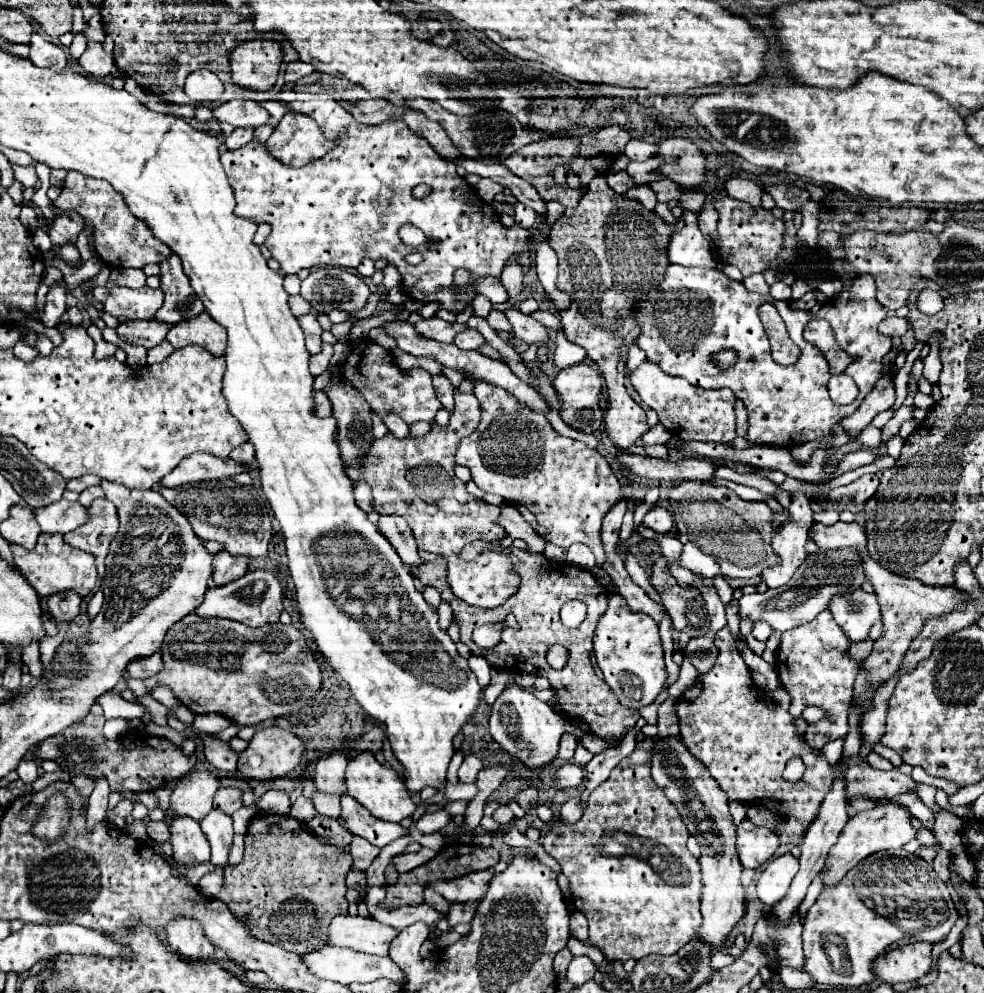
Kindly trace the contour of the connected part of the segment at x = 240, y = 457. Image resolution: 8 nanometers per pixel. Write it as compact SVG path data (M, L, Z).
M243 443L239 447L235 447L229 455L233 461L239 461L241 465L253 465L255 463L255 449L251 443Z

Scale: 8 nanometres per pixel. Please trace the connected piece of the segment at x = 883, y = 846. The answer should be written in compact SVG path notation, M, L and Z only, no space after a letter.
M883 803L879 807L873 807L873 809L867 809L867 811L861 811L857 815L853 815L843 833L839 835L839 841L837 845L829 851L829 857L827 857L827 873L823 877L823 883L825 885L835 885L839 883L845 873L849 869L853 869L861 859L865 859L867 855L871 853L877 853L877 851L891 851L891 849L901 849L903 845L907 845L913 837L917 835L917 829L913 827L913 817L911 817L911 811L905 807L905 805L899 805L899 803Z

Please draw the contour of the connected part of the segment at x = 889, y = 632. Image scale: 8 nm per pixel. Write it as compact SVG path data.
M865 555L863 557L863 571L867 581L873 585L873 591L879 599L881 605L881 615L883 615L883 635L875 641L875 647L871 651L871 655L865 659L865 667L871 673L871 693L867 697L867 701L873 699L873 689L879 685L879 681L887 681L895 669L901 667L903 655L909 649L911 641L915 639L915 633L919 633L919 629L923 629L925 621L935 619L935 617L945 617L947 613L951 613L951 609L963 609L963 605L967 605L961 597L963 591L959 591L955 585L949 587L927 587L921 581L915 579L907 579L901 575L891 573L889 569L885 569L883 565L879 565L879 561L875 561L873 557Z

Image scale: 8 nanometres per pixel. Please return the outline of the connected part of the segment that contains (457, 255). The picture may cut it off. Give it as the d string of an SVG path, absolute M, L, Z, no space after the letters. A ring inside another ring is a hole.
M283 85L275 93L273 99L287 101L289 111L297 109L299 113L307 113L311 119L317 121L317 125L327 139L343 137L343 141L331 153L307 163L301 169L275 161L267 153L267 147L263 143L257 143L255 139L243 145L241 149L225 153L223 167L235 191L235 199L237 199L235 213L255 223L269 223L273 227L273 233L271 237L267 237L265 245L269 247L269 251L273 253L273 259L279 261L285 273L297 273L299 269L313 267L313 265L357 267L363 257L369 257L373 261L379 257L385 257L389 263L395 263L399 267L401 277L403 277L403 291L409 293L411 299L425 301L425 303L439 301L443 309L451 313L459 313L465 309L467 303L473 301L475 295L451 293L449 287L453 283L453 273L457 267L465 267L473 271L473 275L477 277L481 275L499 277L505 261L513 253L523 253L521 257L523 267L531 263L529 245L527 245L527 239L531 237L531 233L519 225L503 227L493 205L479 199L477 191L469 187L469 183L463 177L457 175L457 165L453 161L439 157L435 149L431 149L427 139L413 133L407 125L403 125L403 121L385 121L383 125L375 125L375 127L363 125L351 117L351 113L343 107L341 101L295 89L295 85ZM421 183L431 187L431 193L423 201L411 197L413 187ZM407 223L419 227L429 239L437 239L439 247L435 247L433 251L427 247L419 247L419 249L407 247L399 237L399 229ZM413 251L423 255L423 261L419 265L409 265L405 261L405 255Z

